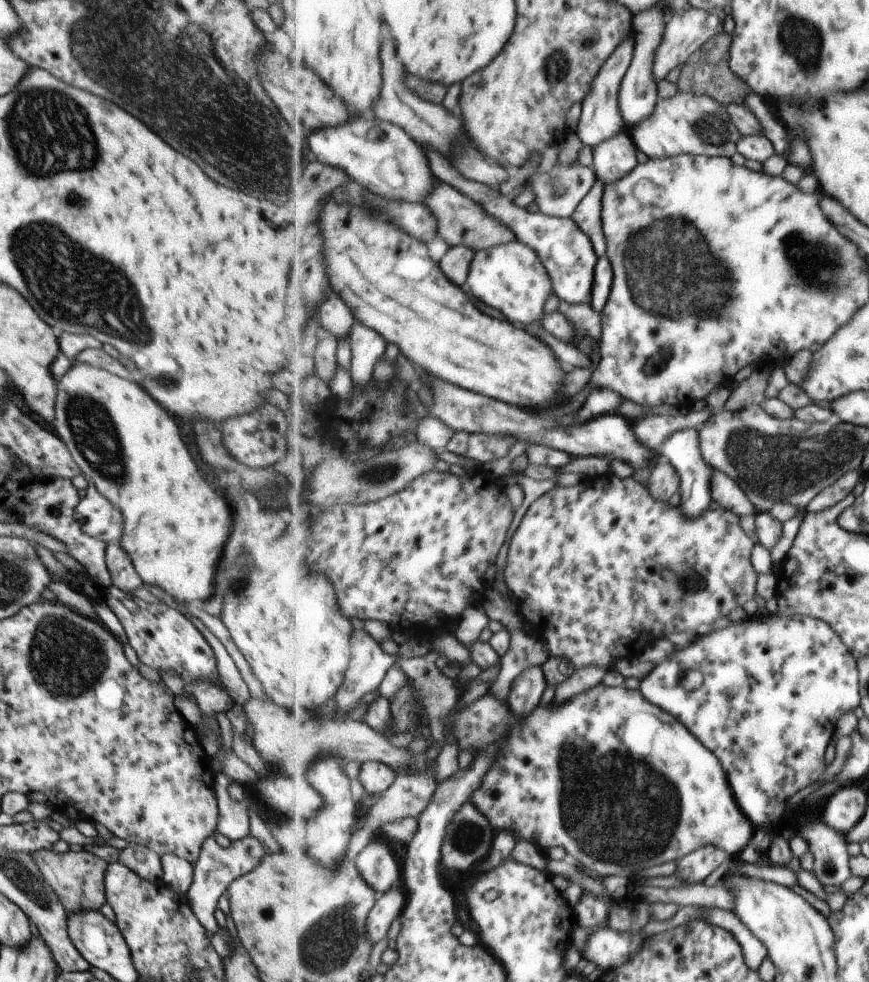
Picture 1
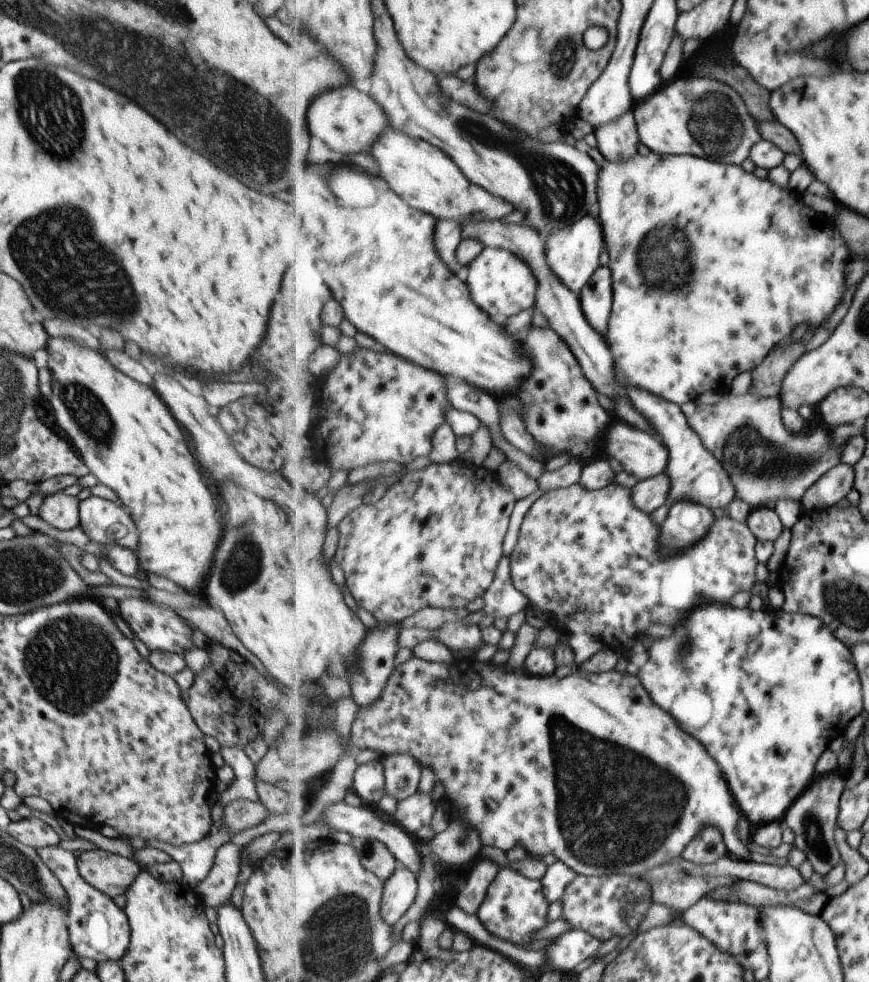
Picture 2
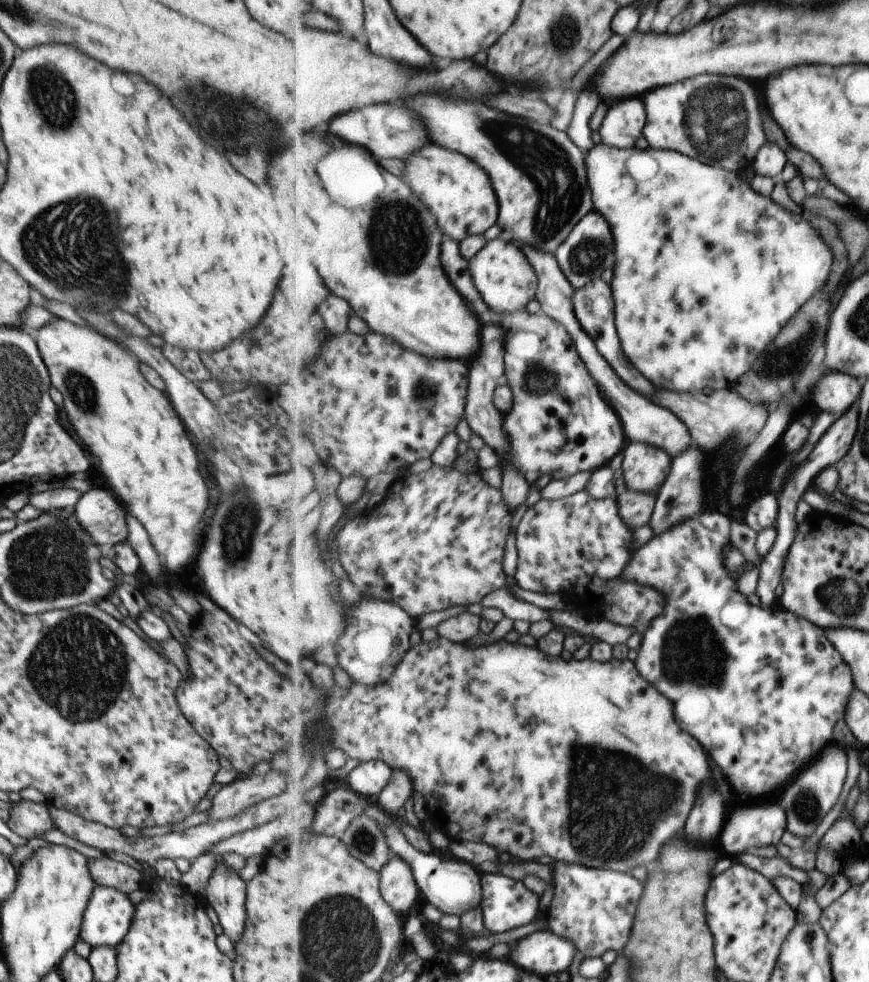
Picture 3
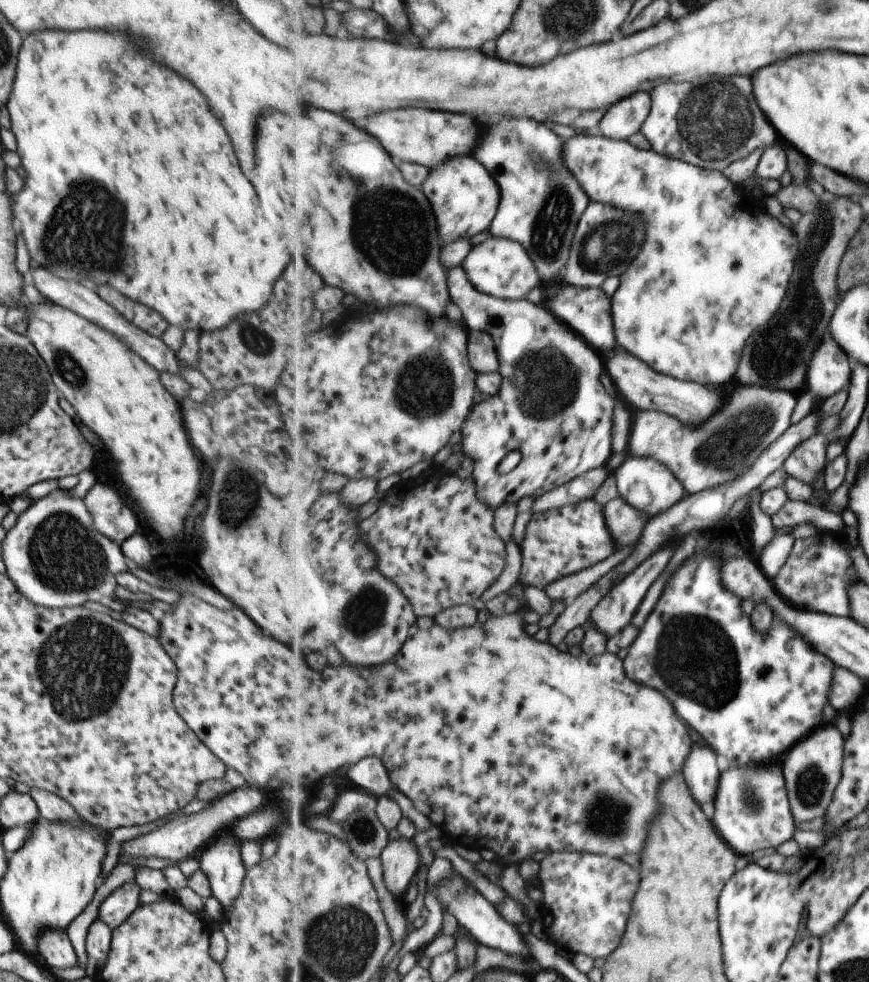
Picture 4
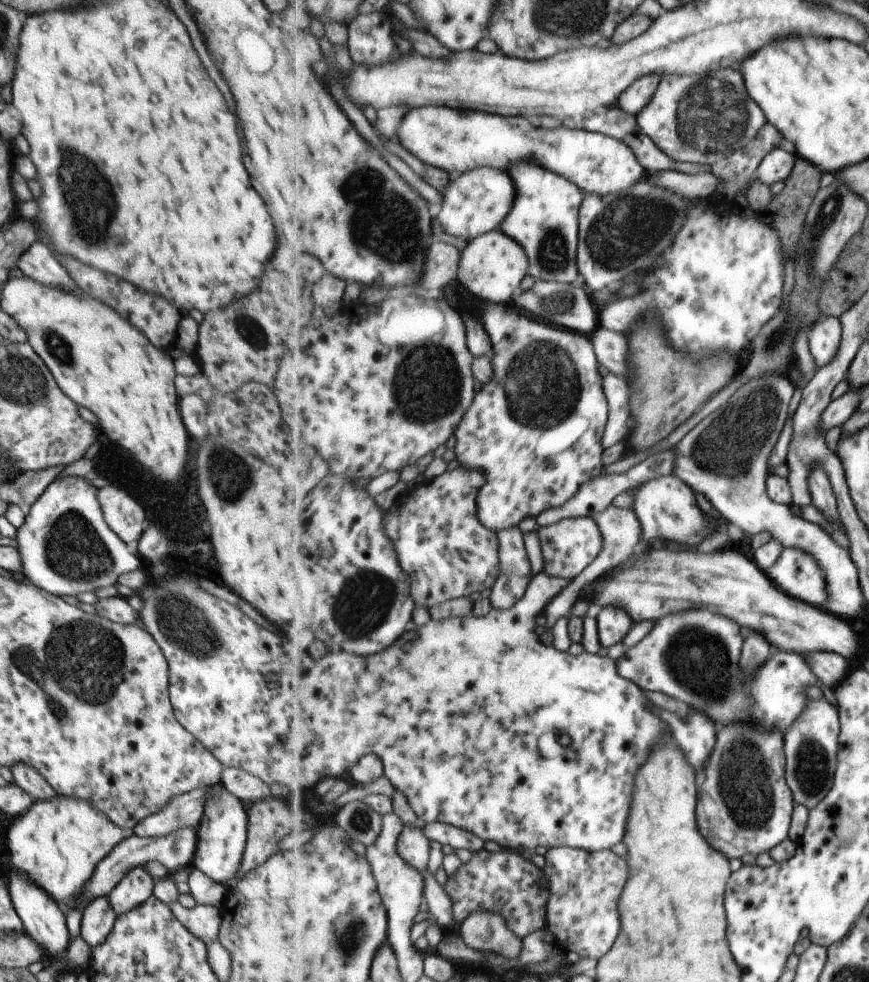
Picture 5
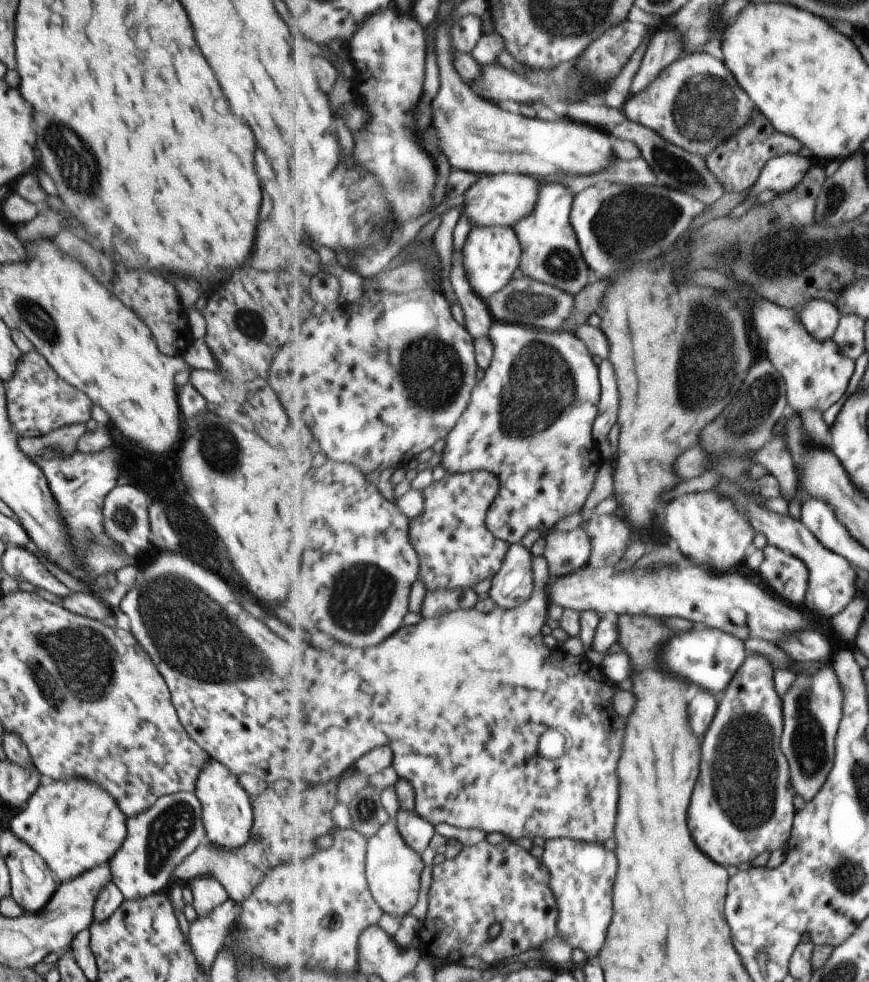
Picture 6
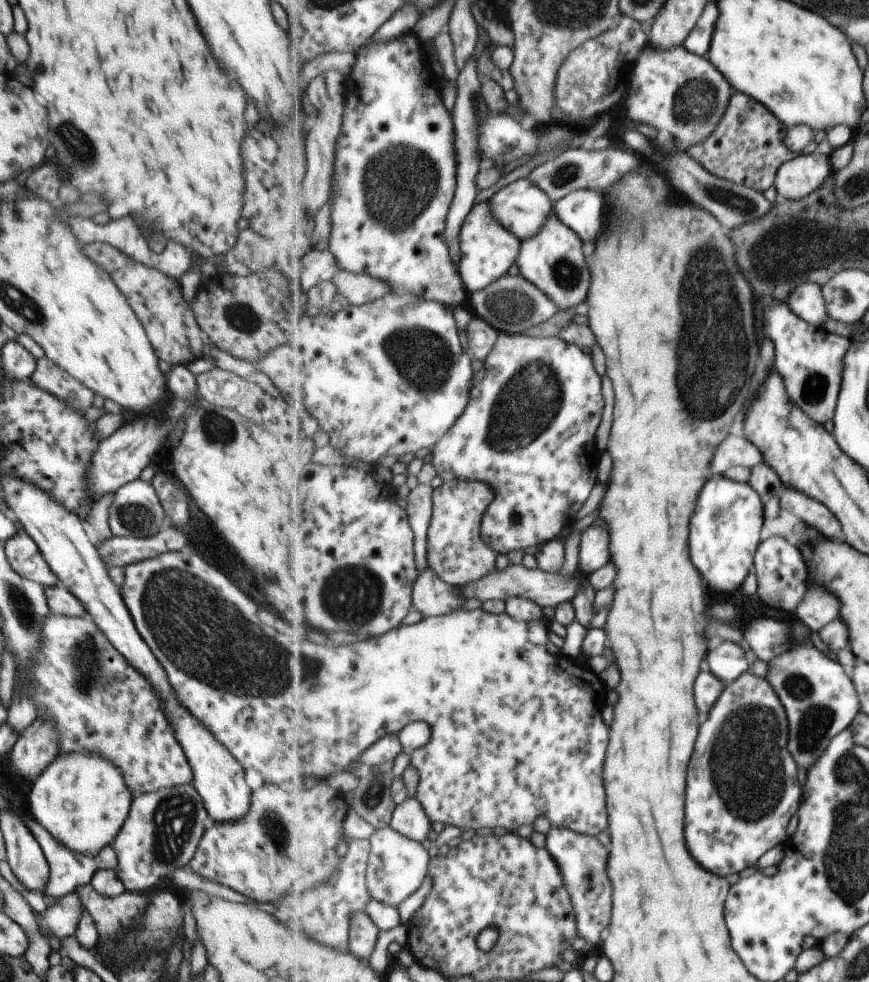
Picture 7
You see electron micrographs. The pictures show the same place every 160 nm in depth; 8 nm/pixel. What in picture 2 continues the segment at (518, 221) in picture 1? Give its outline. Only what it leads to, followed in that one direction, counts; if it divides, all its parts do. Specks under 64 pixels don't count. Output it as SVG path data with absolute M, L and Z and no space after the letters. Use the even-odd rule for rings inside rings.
M588 215L569 226L541 233L541 238L545 240L545 250L547 250L545 252L547 264L559 276L559 280L577 294L582 292L591 281L591 276L601 267L601 252L606 249L605 234L603 234L600 222L595 219Z

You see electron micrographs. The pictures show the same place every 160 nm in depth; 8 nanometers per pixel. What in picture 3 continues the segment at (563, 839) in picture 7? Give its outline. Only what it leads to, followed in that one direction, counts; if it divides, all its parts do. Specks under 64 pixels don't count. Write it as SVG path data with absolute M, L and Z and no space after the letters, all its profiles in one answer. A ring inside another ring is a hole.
M567 861L552 863L553 900L546 912L550 930L561 938L570 940L582 959L600 957L609 950L621 954L633 930L643 896L643 884L623 871Z

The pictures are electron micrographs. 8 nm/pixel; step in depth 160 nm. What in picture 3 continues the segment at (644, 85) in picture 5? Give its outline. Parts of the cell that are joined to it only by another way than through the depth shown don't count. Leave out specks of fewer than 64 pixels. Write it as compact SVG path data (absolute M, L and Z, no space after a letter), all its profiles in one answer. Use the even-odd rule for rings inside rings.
M640 97L623 99L607 110L599 128L601 142L618 149L628 149L644 136L648 121L646 104Z

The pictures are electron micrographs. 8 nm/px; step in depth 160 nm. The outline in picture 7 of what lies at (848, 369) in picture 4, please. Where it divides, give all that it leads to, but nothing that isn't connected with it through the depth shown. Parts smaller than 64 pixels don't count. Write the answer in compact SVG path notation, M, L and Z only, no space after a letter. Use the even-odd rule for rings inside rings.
M807 280L797 284L795 290L789 295L787 304L799 318L814 325L831 318L826 311L822 286L816 282Z

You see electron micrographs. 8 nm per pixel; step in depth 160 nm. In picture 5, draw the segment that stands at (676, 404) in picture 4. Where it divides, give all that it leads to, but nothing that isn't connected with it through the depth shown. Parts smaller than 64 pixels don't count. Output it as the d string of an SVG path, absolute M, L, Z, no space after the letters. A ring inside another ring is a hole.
M599 328L593 334L593 342L595 342L595 352L599 354L599 362L603 362L605 368L609 368L611 372L625 376L627 374L627 338L619 332L607 330L607 328Z

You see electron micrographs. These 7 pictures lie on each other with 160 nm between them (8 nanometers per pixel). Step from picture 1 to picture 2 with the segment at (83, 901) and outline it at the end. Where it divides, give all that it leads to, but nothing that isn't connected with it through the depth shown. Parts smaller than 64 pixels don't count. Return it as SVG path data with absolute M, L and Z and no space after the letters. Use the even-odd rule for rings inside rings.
M100 849L83 851L81 856L75 860L75 868L79 878L92 888L95 888L103 896L109 896L111 899L114 896L123 895L125 890L131 886L134 875L141 871L140 866L136 865L135 861Z

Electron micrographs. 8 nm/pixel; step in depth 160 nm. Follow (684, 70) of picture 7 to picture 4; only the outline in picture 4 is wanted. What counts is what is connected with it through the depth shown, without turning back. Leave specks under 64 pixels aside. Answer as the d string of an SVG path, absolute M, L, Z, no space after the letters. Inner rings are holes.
M747 76L699 78L689 84L667 81L651 93L652 109L643 123L641 132L651 144L651 150L663 156L671 156L672 159L721 172L735 160L753 154L757 148L766 149L781 142L778 131L763 109L759 108L753 94L753 82Z

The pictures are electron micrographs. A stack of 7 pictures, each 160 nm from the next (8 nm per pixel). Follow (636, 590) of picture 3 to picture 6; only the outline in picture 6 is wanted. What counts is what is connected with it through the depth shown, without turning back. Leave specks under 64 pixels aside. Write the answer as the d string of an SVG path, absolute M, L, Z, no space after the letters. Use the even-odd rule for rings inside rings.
M587 525L570 532L553 529L546 536L544 558L548 561L552 576L567 576L588 565L593 552L593 540L587 529Z

